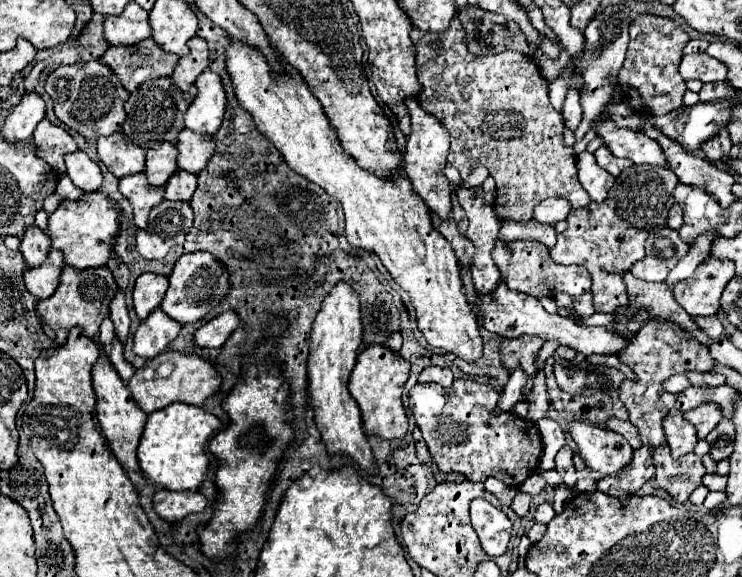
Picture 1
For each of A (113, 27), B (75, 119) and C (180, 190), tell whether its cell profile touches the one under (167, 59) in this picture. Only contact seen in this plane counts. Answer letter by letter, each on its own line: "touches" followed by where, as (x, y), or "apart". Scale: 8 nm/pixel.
A: touches (130, 45)
B: touches (115, 75)
C: apart

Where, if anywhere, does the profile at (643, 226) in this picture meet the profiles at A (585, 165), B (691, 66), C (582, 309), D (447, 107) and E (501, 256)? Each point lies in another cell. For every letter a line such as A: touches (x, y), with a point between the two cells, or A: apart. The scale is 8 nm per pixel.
A: touches (599, 202)
B: apart
C: touches (592, 300)
D: touches (582, 207)
E: touches (571, 264)

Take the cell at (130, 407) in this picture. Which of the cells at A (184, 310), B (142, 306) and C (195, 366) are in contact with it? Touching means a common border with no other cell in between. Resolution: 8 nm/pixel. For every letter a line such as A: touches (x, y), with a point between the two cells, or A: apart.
A: apart
B: apart
C: touches (136, 401)

